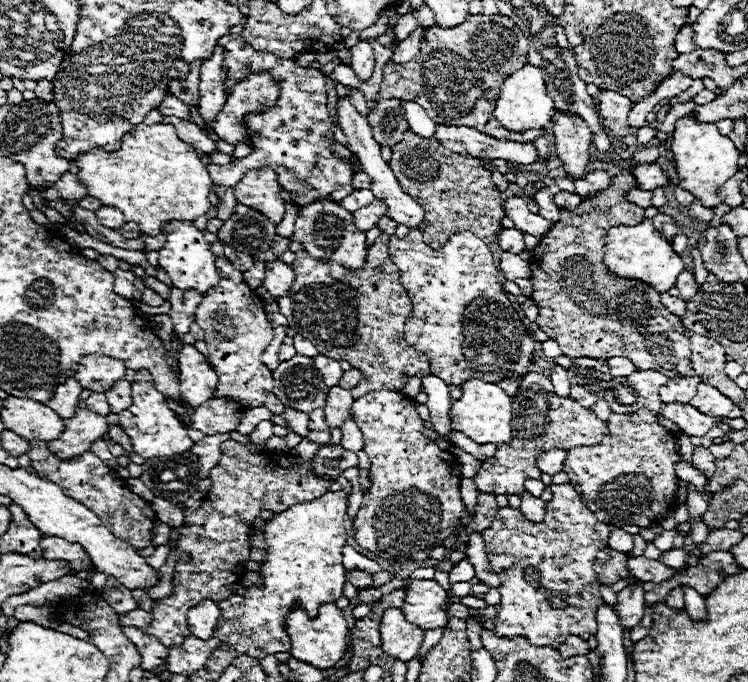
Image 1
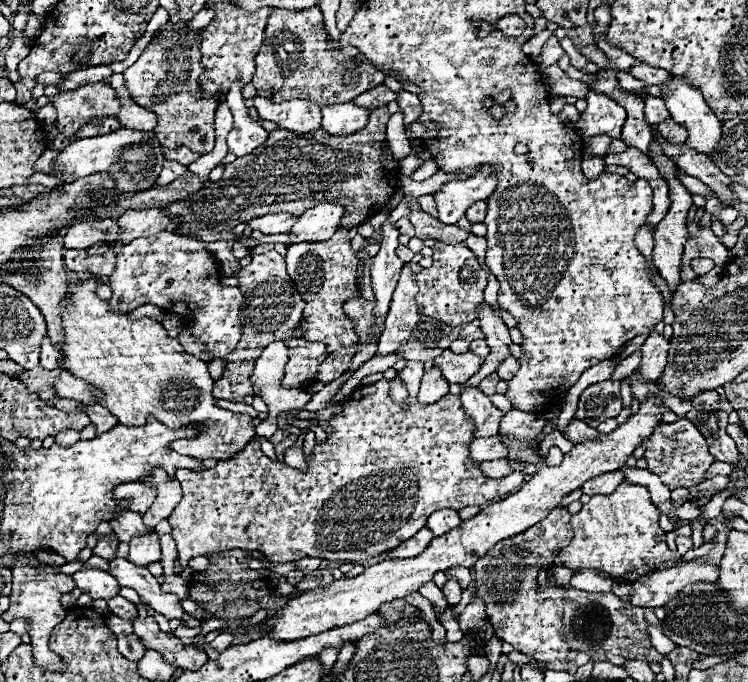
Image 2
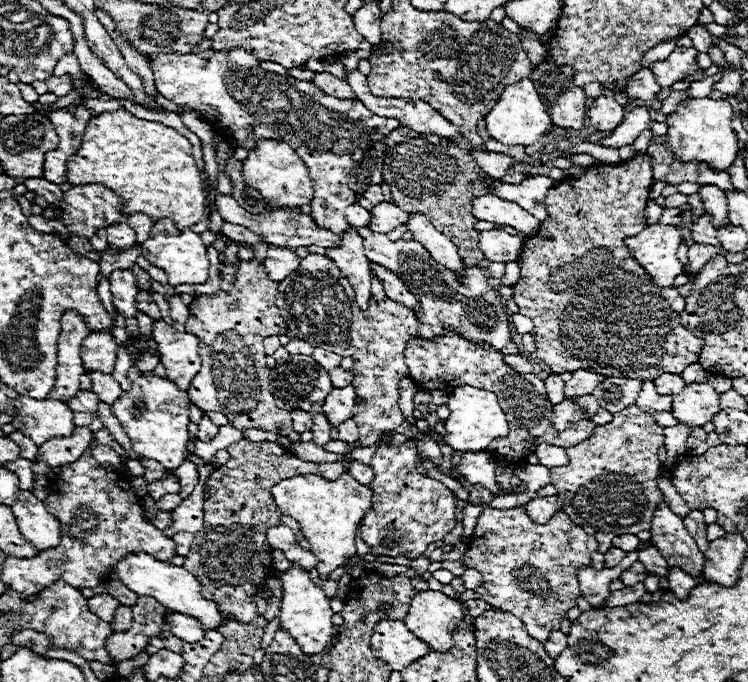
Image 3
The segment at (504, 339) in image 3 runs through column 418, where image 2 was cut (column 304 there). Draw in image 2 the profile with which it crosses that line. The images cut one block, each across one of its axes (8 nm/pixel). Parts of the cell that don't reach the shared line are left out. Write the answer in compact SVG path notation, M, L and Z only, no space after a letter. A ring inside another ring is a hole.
M338 230L326 242L314 244L294 244L288 248L286 264L288 274L296 284L298 294L304 300L304 338L310 342L324 342L326 352L332 354L340 348L350 348L358 344L358 334L354 322L344 314L344 304L354 298L360 290L358 286L358 252L351 247L349 231Z

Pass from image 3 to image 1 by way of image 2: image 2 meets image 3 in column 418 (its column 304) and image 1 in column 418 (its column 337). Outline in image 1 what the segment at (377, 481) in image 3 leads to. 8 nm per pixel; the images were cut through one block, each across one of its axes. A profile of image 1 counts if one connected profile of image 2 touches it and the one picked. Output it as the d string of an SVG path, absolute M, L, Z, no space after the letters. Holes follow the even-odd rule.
M376 390L354 400L352 412L356 424L364 436L364 452L370 458L370 482L368 494L352 520L356 542L374 552L376 556L392 562L426 560L436 546L442 546L458 526L464 514L464 502L460 498L460 462L450 452L440 450L432 438L422 434L424 420L416 412L414 400L392 390Z

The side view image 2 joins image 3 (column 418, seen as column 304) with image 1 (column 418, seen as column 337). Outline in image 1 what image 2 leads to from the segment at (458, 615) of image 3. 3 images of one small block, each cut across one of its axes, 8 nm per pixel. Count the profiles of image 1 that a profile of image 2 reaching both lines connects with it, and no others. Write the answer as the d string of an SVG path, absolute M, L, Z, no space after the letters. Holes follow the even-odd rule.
M414 580L406 588L406 600L402 606L404 618L422 626L422 630L446 628L446 596L446 590L436 580Z

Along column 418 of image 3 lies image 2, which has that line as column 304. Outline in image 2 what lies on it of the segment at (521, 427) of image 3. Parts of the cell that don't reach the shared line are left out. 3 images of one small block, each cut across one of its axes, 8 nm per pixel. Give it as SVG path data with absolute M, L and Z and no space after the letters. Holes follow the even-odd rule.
M280 322L278 330L276 330L278 340L282 340L290 350L290 358L288 358L288 366L286 366L288 372L284 372L282 386L302 390L302 388L310 386L312 382L316 382L318 366L326 358L326 346L320 342L308 342L304 338L294 336L292 328L294 328L294 324Z

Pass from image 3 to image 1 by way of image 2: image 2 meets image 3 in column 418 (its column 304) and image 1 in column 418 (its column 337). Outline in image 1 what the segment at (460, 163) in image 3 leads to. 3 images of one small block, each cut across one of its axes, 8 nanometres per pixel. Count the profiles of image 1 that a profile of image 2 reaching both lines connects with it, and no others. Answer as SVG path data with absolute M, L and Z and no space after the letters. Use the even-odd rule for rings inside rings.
M406 130L402 142L392 148L392 160L388 164L402 190L424 208L420 230L432 250L442 248L450 234L458 234L458 230L470 230L486 244L496 240L498 230L502 230L500 220L504 218L502 192L494 186L490 170L484 168L478 158L464 158L450 152L434 138L422 138Z

